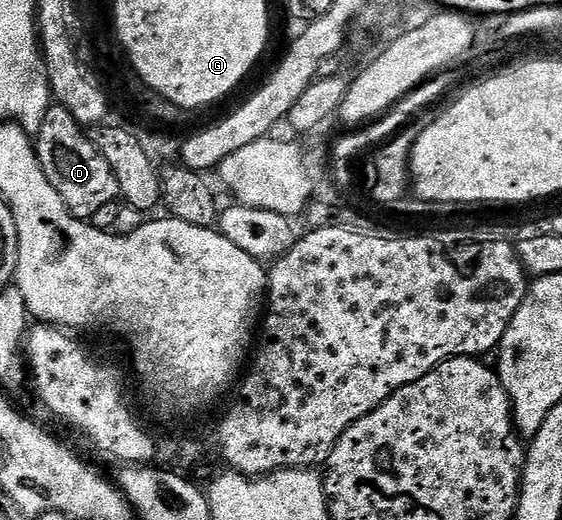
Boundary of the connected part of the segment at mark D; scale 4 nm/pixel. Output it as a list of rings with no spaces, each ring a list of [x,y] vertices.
[[[59,105],[49,106],[39,131],[35,132],[36,156],[54,189],[62,197],[72,215],[85,221],[91,220],[102,205],[117,202],[120,186],[106,165],[106,157],[98,153],[89,132],[71,115],[70,110]]]

